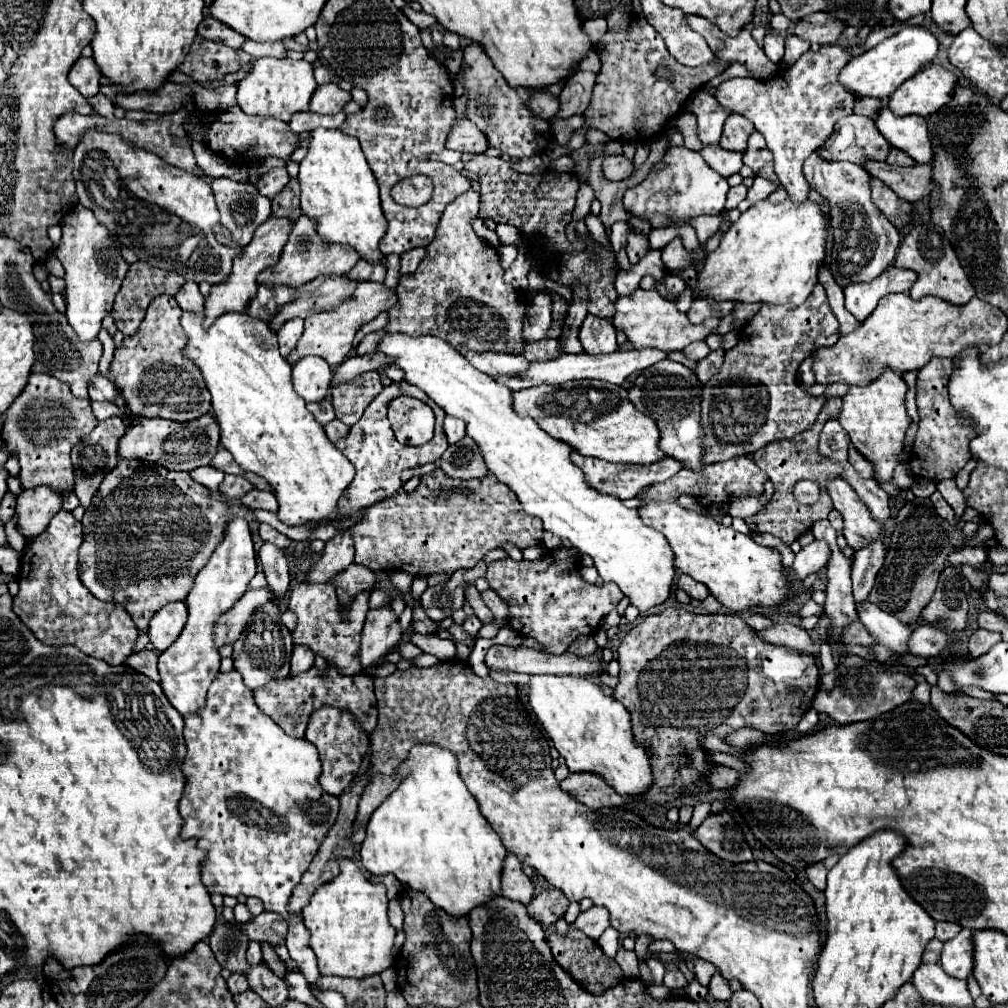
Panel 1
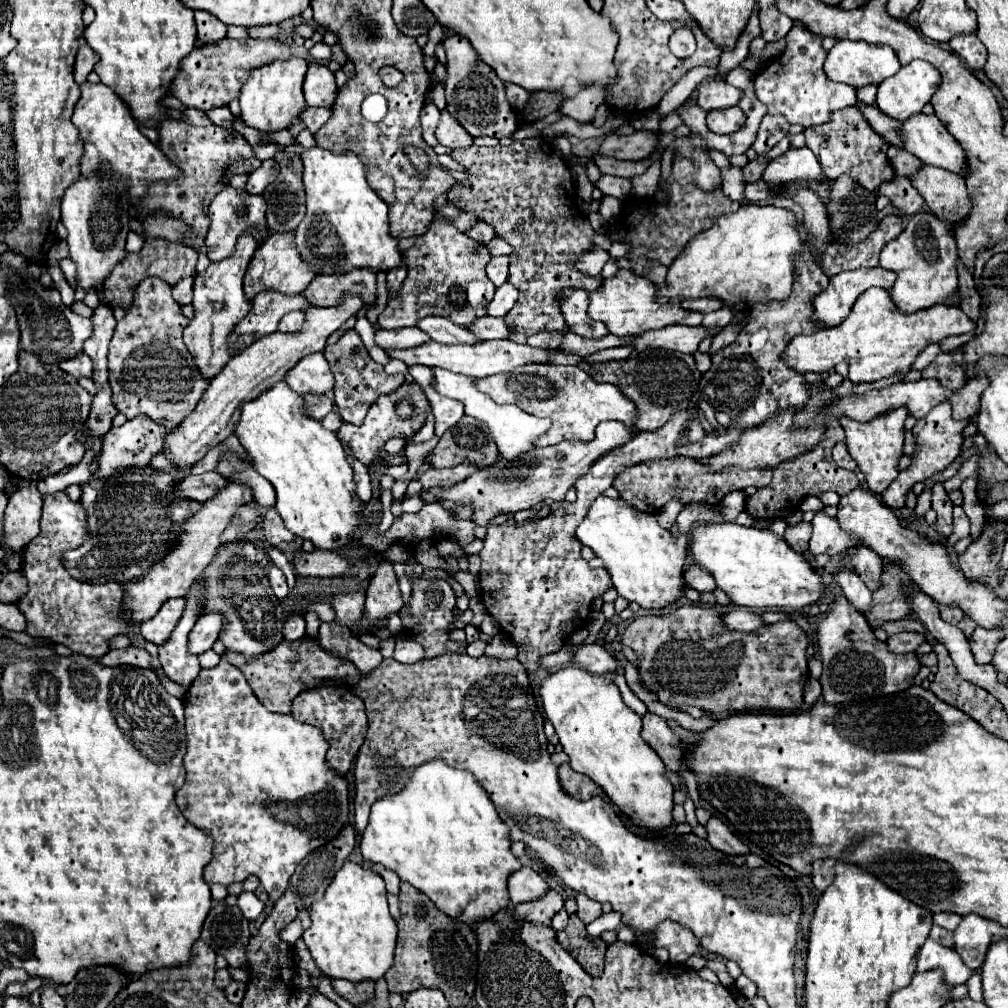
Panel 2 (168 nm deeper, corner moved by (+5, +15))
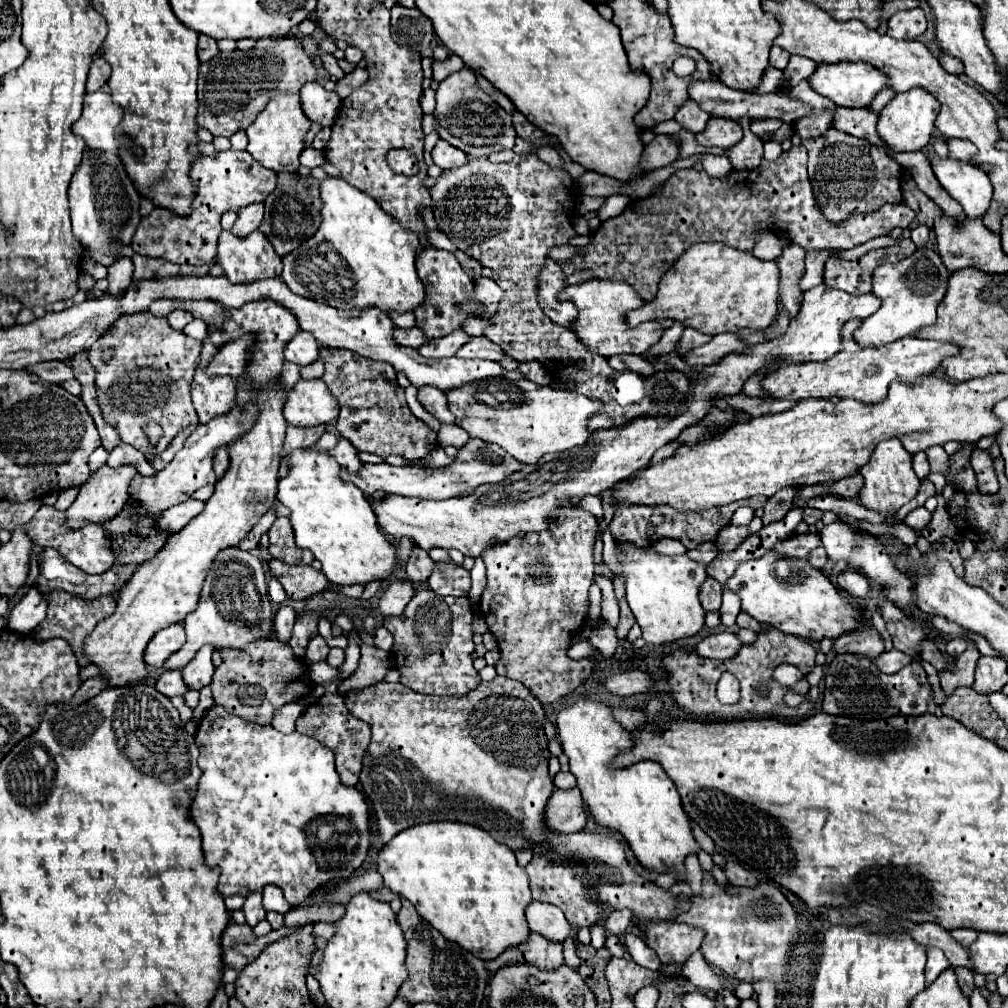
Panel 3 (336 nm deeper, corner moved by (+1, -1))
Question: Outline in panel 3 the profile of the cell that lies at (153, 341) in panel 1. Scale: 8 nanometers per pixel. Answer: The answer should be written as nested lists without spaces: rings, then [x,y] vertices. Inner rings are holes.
[[[150,312],[122,316],[120,320],[116,320],[116,324],[110,328],[108,334],[104,334],[96,344],[92,344],[92,348],[88,348],[88,360],[96,368],[96,394],[98,394],[96,398],[100,404],[100,412],[104,414],[104,420],[118,430],[122,442],[132,444],[136,450],[144,454],[150,452],[158,456],[170,446],[172,438],[180,430],[188,428],[190,424],[198,424],[198,416],[190,400],[190,384],[194,378],[196,360],[200,360],[200,348],[202,340],[188,338],[184,332],[170,328],[166,318],[156,318]],[[106,346],[112,346],[116,350],[116,356],[108,364],[102,362],[102,350]],[[148,420],[154,420],[164,428],[164,436],[156,446],[150,446],[144,434],[144,424]]]

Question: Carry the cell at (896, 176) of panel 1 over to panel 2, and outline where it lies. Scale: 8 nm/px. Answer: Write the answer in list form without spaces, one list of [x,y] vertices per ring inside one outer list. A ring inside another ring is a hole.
[[[924,164],[916,174],[910,176],[910,182],[926,200],[930,210],[940,220],[950,222],[946,224],[948,228],[952,222],[958,222],[970,208],[964,178],[958,174]]]

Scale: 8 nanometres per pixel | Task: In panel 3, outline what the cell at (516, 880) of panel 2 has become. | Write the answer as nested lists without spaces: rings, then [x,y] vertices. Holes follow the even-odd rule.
[[[532,902],[526,908],[528,926],[532,932],[552,940],[552,942],[564,942],[570,936],[570,924],[560,912],[560,908],[544,902]]]

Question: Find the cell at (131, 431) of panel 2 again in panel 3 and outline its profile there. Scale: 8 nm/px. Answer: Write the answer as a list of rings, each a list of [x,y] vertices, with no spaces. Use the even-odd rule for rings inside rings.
[[[102,466],[98,468],[82,486],[80,486],[80,494],[78,498],[74,500],[74,504],[64,512],[66,514],[66,522],[68,522],[68,528],[76,530],[76,528],[82,528],[84,524],[104,524],[104,520],[112,520],[112,516],[116,516],[122,506],[126,504],[126,500],[130,498],[128,496],[128,486],[130,486],[130,480],[134,478],[136,474],[136,468],[134,466],[120,466],[120,468],[108,468],[108,466]]]

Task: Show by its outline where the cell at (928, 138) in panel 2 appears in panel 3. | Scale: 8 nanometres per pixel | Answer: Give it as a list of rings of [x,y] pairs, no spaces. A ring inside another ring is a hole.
[[[938,158],[932,164],[932,170],[942,188],[960,202],[966,216],[982,218],[984,212],[988,212],[992,202],[992,184],[986,172],[952,158]]]

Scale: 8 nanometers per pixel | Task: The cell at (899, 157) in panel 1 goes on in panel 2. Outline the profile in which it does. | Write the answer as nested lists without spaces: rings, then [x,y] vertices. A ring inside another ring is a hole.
[[[898,146],[888,148],[888,160],[898,176],[910,176],[912,172],[916,172],[922,166],[920,158],[912,156],[910,152],[906,152],[904,148],[898,148]]]

